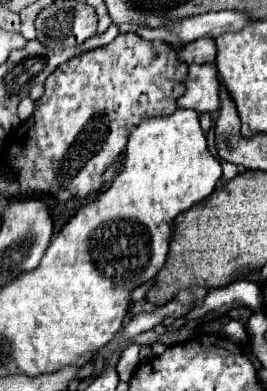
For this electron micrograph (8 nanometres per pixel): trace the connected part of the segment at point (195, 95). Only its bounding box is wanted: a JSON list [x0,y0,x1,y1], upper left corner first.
[178,64,218,112]

